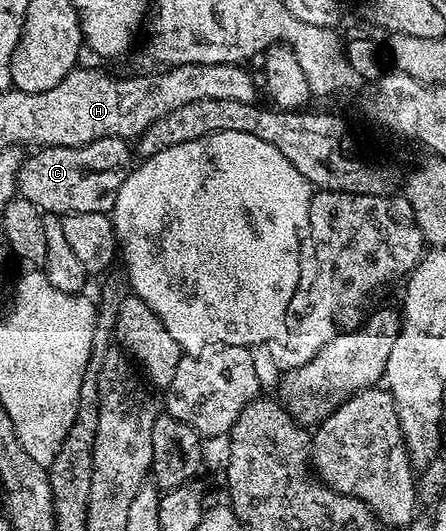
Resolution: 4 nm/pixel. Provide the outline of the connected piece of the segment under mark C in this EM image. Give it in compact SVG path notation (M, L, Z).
M106 136L83 144L80 148L58 148L55 145L40 147L23 160L18 170L16 191L27 201L33 202L43 213L51 212L55 215L85 211L110 213L115 205L116 189L110 188L107 184L87 184L83 175L86 172L115 172L123 167L126 169L132 163L131 152L133 156L132 145L130 148L127 144L130 143L122 136Z

